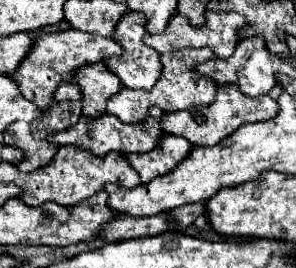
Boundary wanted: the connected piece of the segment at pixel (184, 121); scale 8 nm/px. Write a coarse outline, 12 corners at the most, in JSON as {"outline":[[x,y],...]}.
{"outline":[[219,85],[213,103],[163,113],[165,133],[217,145],[237,127],[275,117],[269,95]]}

